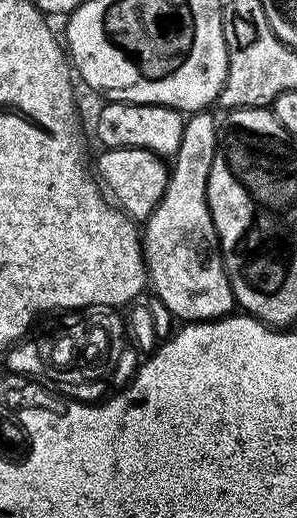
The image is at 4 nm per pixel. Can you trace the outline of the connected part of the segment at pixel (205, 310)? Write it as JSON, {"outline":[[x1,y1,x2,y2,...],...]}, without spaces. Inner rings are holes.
{"outline":[[211,110,192,112,183,121,181,146,175,152,169,168,167,189,157,202,153,214,142,225,143,263,147,265,147,278,153,296,160,299,168,308,172,317,179,322,198,322,200,320,219,320,236,311,235,295,227,277,227,265,219,239,213,226,213,218,207,209,207,183,209,170,217,152,219,126,217,116]]}

